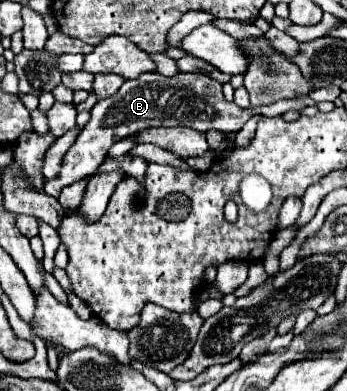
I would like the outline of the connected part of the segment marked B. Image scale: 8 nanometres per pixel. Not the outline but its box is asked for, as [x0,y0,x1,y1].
[44,73,316,197]

